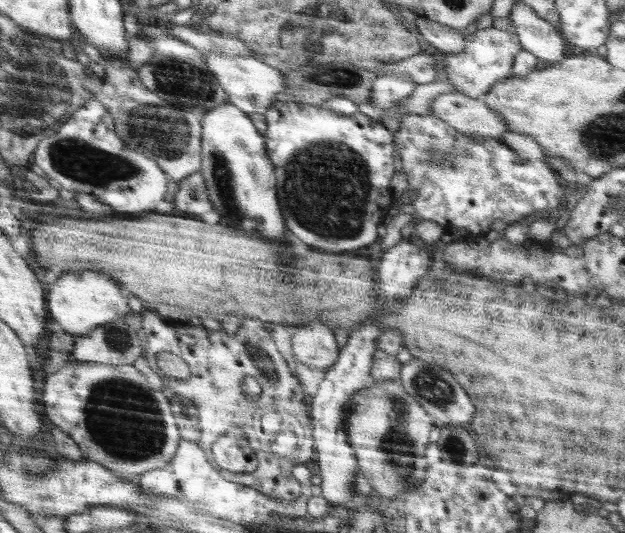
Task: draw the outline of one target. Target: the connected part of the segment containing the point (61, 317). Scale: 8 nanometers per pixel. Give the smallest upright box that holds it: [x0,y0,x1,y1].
[48,271,130,335]

